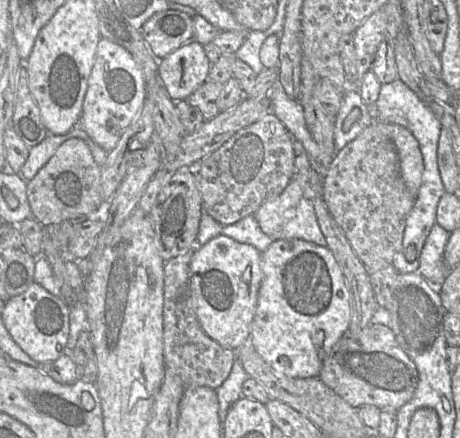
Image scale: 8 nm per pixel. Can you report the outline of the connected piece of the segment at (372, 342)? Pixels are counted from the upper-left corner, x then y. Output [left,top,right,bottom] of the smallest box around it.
[318,323,419,410]

